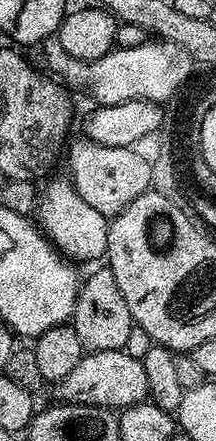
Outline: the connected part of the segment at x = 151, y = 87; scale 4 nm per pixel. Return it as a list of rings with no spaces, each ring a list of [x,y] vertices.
[[[54,39],[43,42],[42,50],[52,61],[60,61],[60,73],[72,85],[88,85],[97,106],[148,100],[165,103],[188,81],[194,62],[181,46],[161,39],[145,40],[143,45],[122,49],[113,47],[102,59],[79,61],[62,51],[62,43]]]

